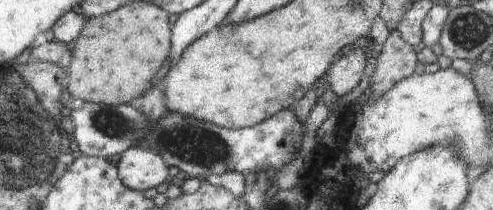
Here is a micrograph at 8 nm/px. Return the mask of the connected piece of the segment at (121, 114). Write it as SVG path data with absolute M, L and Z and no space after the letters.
M82 102L65 112L75 127L72 135L83 154L109 159L133 146L149 149L159 153L168 166L175 165L189 178L197 177L201 181L209 178L212 173L221 175L226 171L239 171L244 176L256 173L261 167L276 166L276 171L279 171L285 163L291 161L292 153L298 152L305 132L305 126L297 120L292 109L278 111L260 125L236 130L173 111L153 121L147 119L141 109L133 107L132 103L110 106Z

